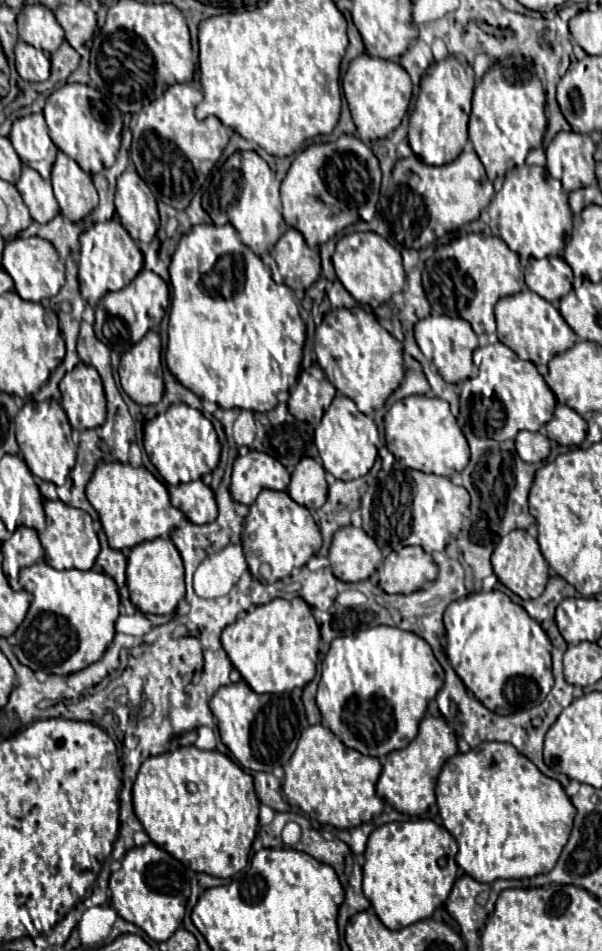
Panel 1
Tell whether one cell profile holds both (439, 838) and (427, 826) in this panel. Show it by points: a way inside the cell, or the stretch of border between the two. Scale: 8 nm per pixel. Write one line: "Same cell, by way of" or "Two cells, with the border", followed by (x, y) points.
Same cell, by way of (438, 833)

